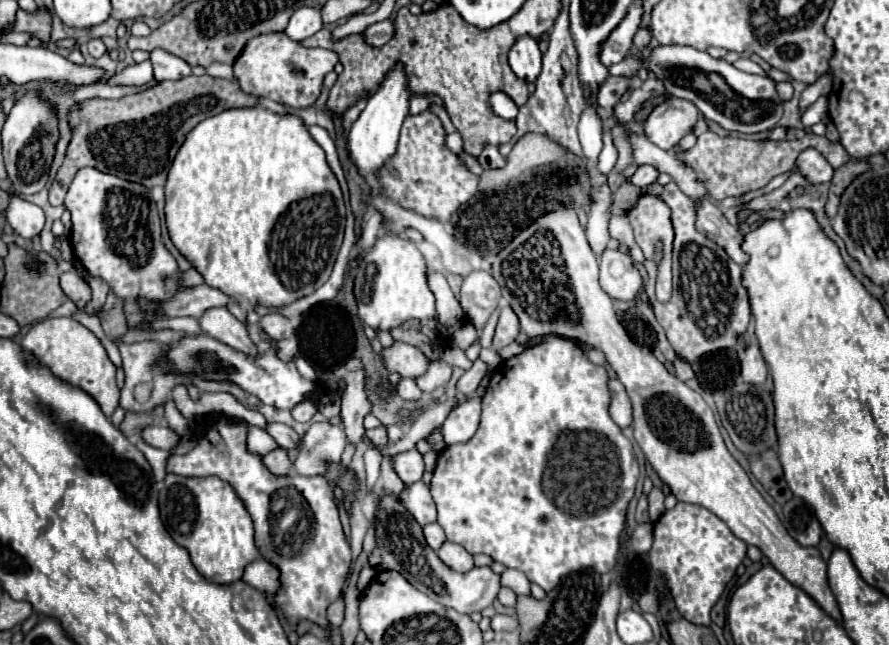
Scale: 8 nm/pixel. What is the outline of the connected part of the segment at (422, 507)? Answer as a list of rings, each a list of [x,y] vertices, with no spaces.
[[[418,481],[408,487],[406,509],[414,515],[420,525],[428,525],[436,521],[436,503],[430,495],[430,489],[424,481]]]

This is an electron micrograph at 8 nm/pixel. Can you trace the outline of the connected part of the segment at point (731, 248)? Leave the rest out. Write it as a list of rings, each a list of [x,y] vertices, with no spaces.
[[[706,197],[696,203],[696,229],[698,233],[718,243],[738,265],[746,263],[746,253],[742,253],[740,249],[742,233],[738,231],[738,227],[730,225],[724,219],[720,203],[714,203]]]

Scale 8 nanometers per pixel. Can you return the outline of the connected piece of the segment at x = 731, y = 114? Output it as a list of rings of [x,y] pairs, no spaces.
[[[656,45],[648,53],[626,55],[620,63],[608,67],[608,75],[632,79],[640,69],[654,73],[656,79],[664,83],[668,95],[688,99],[704,117],[716,121],[728,131],[760,133],[774,129],[784,111],[784,101],[778,97],[774,79],[744,73],[728,61],[714,59],[706,51],[698,51],[688,45]]]

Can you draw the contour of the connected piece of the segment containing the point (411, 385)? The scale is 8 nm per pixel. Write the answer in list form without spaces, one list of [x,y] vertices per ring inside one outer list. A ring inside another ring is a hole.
[[[402,379],[396,387],[398,395],[406,401],[418,401],[418,397],[422,397],[422,391],[418,389],[418,385],[412,379]]]

